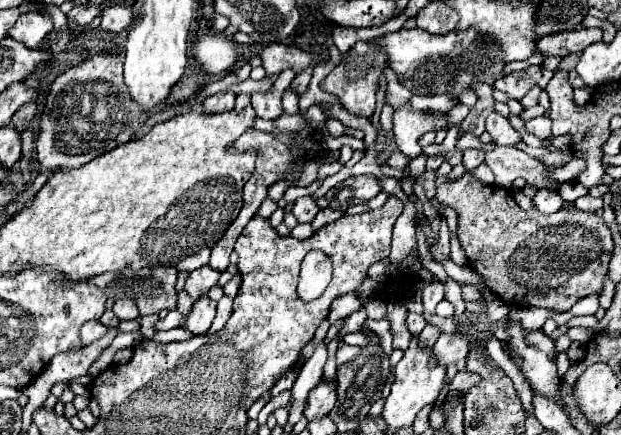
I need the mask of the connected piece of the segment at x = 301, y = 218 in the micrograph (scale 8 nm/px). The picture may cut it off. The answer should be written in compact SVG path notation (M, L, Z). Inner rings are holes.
M302 196L294 202L294 208L292 208L292 214L298 218L298 222L312 222L314 216L318 214L318 204L312 196Z

